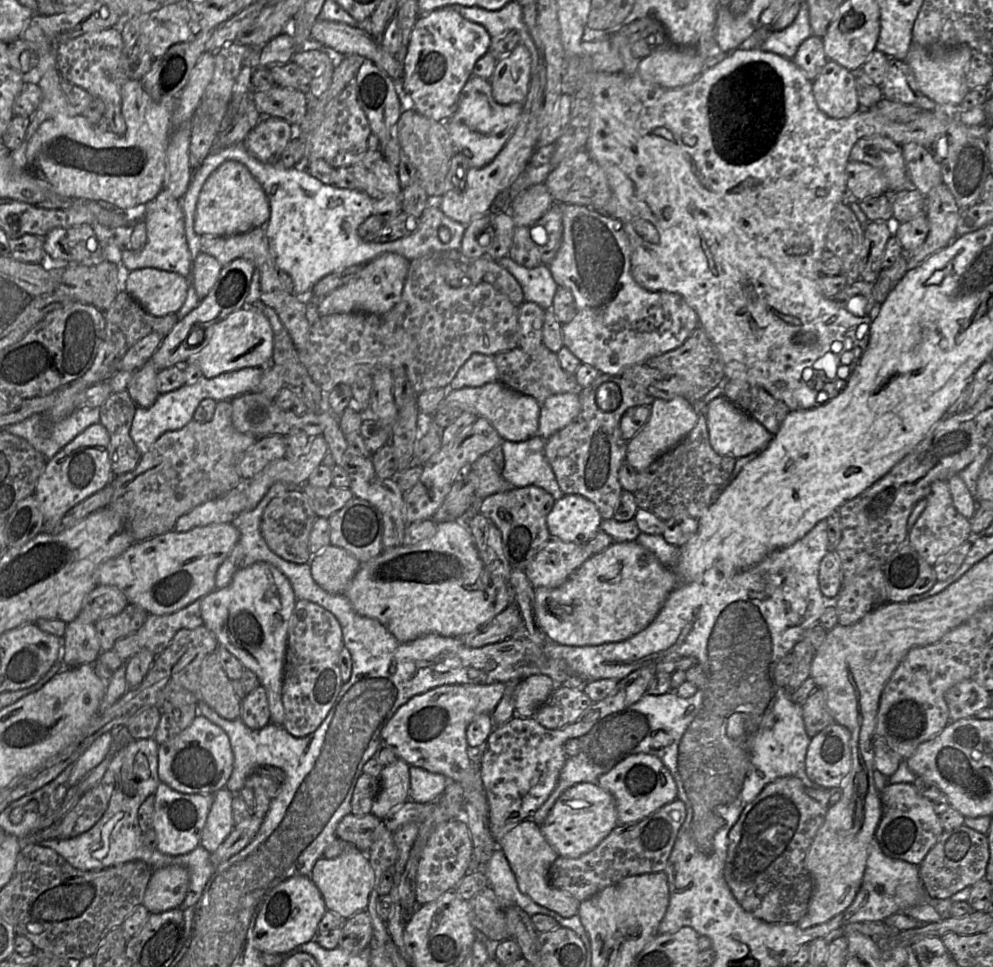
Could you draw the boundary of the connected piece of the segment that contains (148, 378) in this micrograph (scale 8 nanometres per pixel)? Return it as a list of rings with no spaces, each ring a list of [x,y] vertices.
[[[151,362],[133,372],[127,391],[137,407],[149,408],[155,403],[159,396],[156,387],[158,372]]]

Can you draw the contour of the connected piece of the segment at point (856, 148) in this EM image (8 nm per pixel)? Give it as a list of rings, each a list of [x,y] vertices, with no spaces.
[[[886,136],[858,140],[851,150],[850,161],[879,169],[887,181],[888,195],[915,188],[909,179],[901,146]]]

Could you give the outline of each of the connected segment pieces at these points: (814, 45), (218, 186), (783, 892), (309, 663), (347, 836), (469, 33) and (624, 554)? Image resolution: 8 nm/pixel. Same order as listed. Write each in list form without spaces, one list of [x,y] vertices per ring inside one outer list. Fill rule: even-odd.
[[[812,35],[799,46],[793,62],[804,72],[805,76],[814,81],[829,61],[821,38]]]
[[[228,160],[205,181],[197,203],[194,229],[199,236],[230,236],[264,226],[270,218],[268,197],[242,163]]]
[[[786,776],[766,785],[728,833],[724,879],[741,907],[768,922],[797,924],[806,914],[813,880],[806,867],[811,843],[828,808],[811,798],[801,780]]]
[[[297,600],[288,626],[288,645],[284,665],[282,701],[285,709],[283,726],[294,737],[313,733],[325,720],[343,686],[339,656],[344,646],[342,628],[330,611],[309,600]]]
[[[372,813],[363,816],[348,814],[339,822],[336,834],[361,851],[367,851],[377,840],[377,828],[381,824],[384,825],[384,821]]]
[[[453,6],[421,14],[410,35],[403,61],[400,91],[410,98],[410,105],[423,116],[446,122],[456,111],[461,91],[473,75],[475,63],[490,48],[492,37],[480,24],[469,21]]]
[[[636,541],[613,543],[584,562],[561,586],[537,588],[536,611],[541,627],[558,644],[580,647],[620,642],[647,628],[677,586],[673,569],[661,563],[650,550]]]

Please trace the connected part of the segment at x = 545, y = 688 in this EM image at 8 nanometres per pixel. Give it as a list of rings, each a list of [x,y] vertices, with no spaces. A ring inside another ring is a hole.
[[[542,674],[522,679],[515,690],[515,715],[523,718],[534,717],[556,687],[549,676]]]

